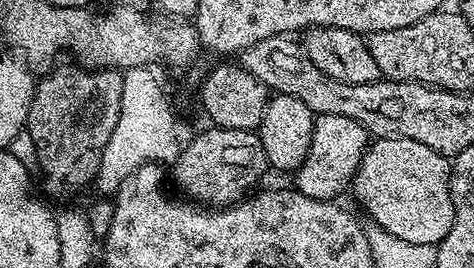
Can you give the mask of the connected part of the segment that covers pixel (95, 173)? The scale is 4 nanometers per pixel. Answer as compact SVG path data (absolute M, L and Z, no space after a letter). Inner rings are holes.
M76 63L69 64L58 64L42 76L45 77L42 81L40 78L36 82L33 102L25 120L25 129L35 143L36 168L41 169L45 189L53 197L69 197L79 192L84 185L92 186L98 180L111 131L115 131L115 123L119 123L123 99L123 76L118 70L87 69Z

